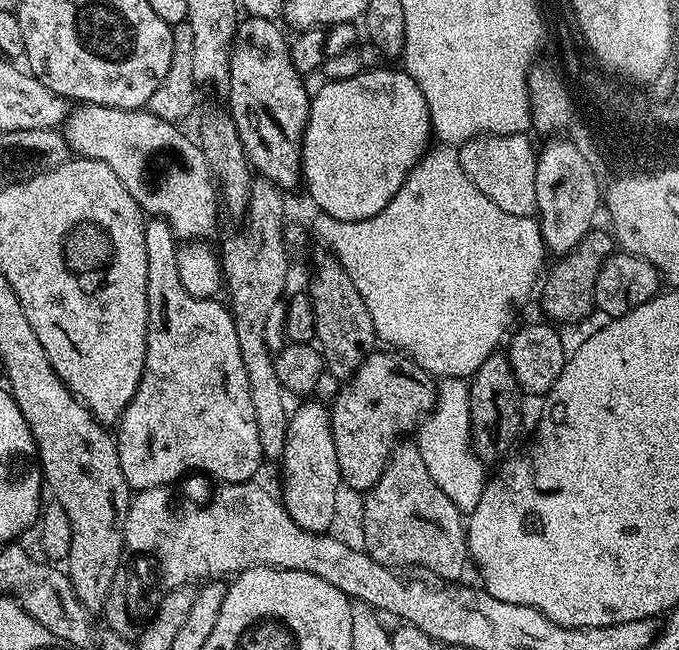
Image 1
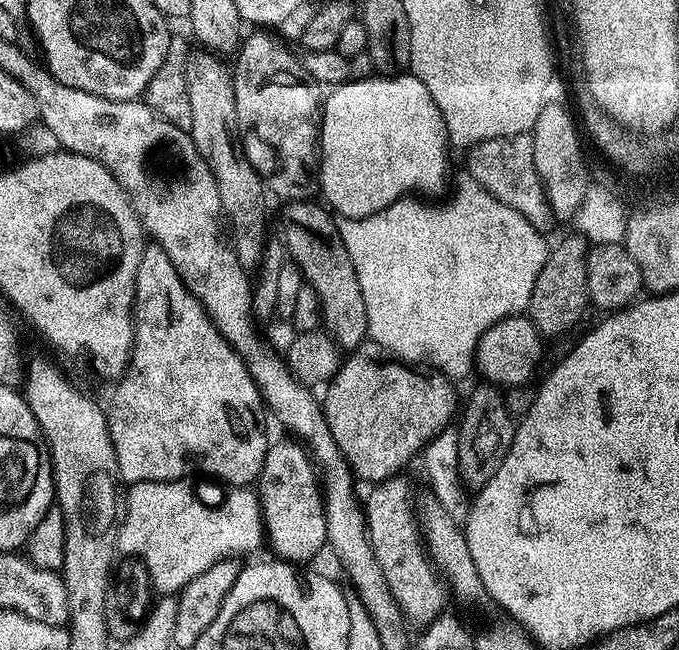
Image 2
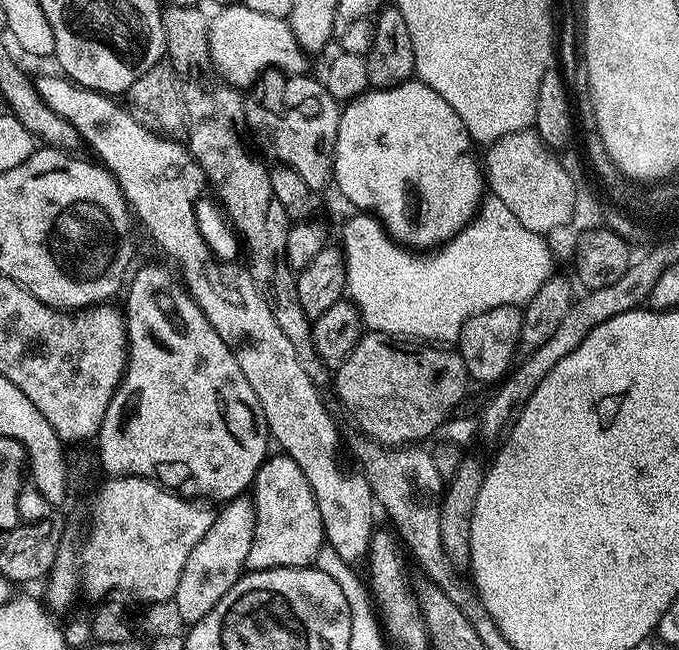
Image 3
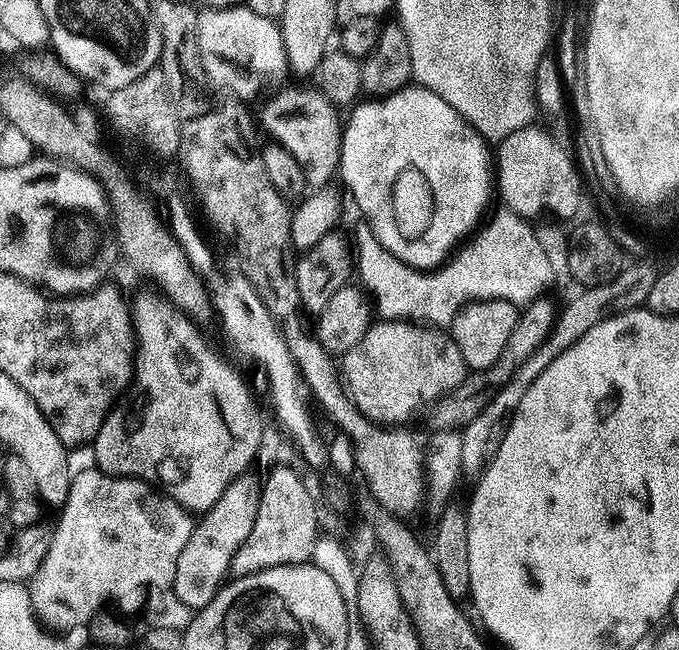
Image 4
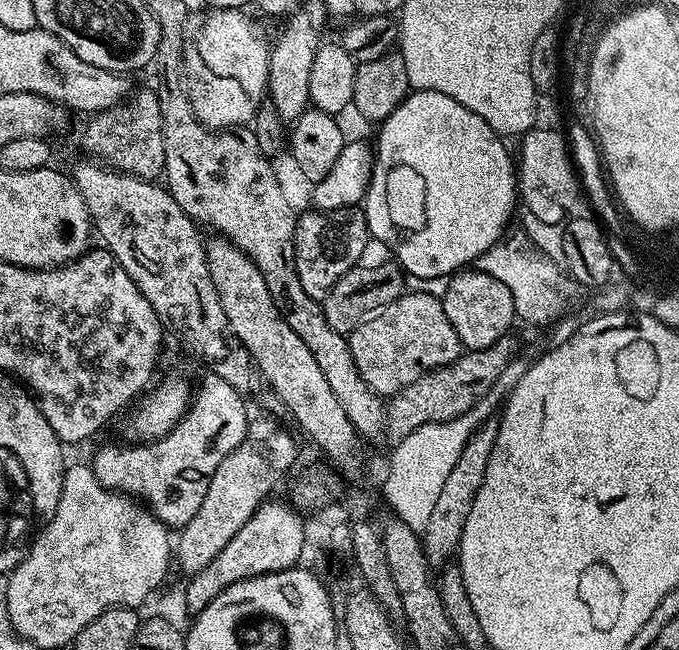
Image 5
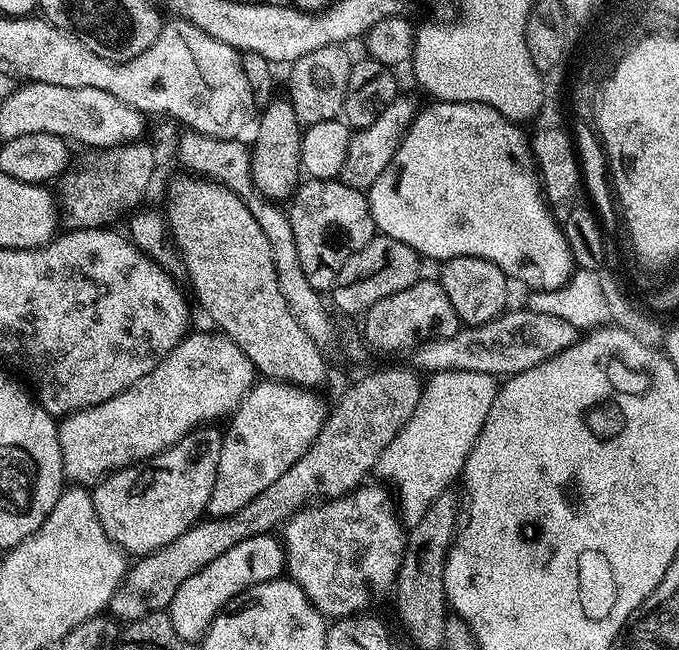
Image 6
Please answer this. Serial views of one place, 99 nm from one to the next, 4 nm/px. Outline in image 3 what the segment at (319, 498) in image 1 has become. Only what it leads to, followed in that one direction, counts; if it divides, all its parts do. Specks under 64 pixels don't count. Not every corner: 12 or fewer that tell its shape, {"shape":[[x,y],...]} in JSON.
{"shape":[[269,455],[247,567],[307,568],[325,547],[306,474]]}

